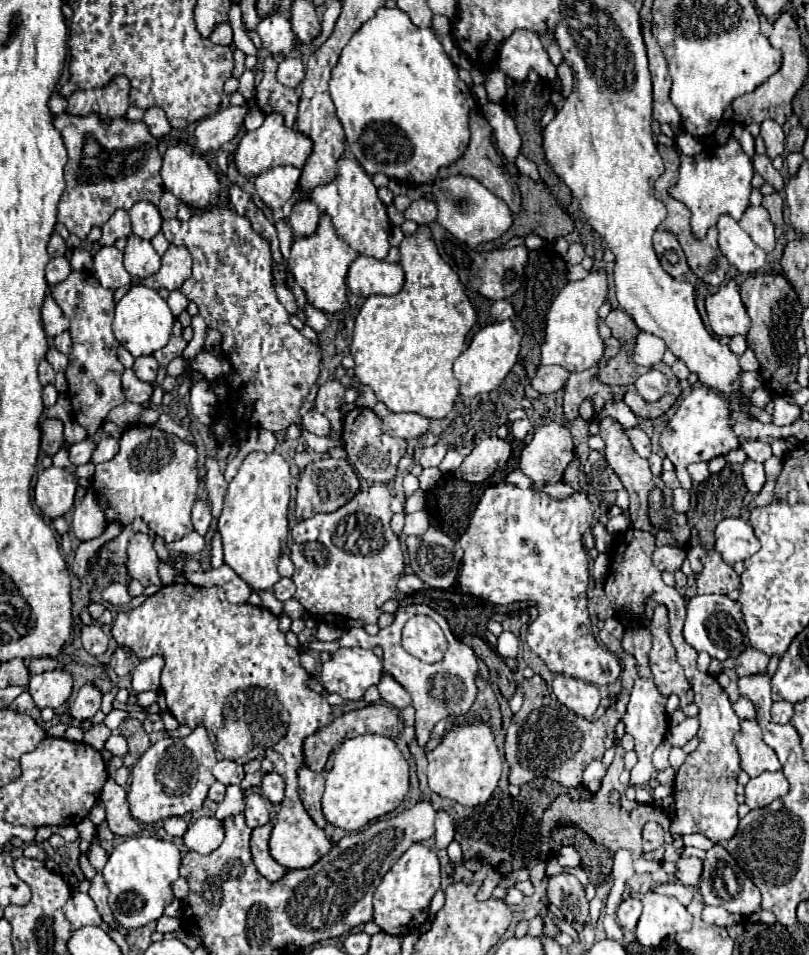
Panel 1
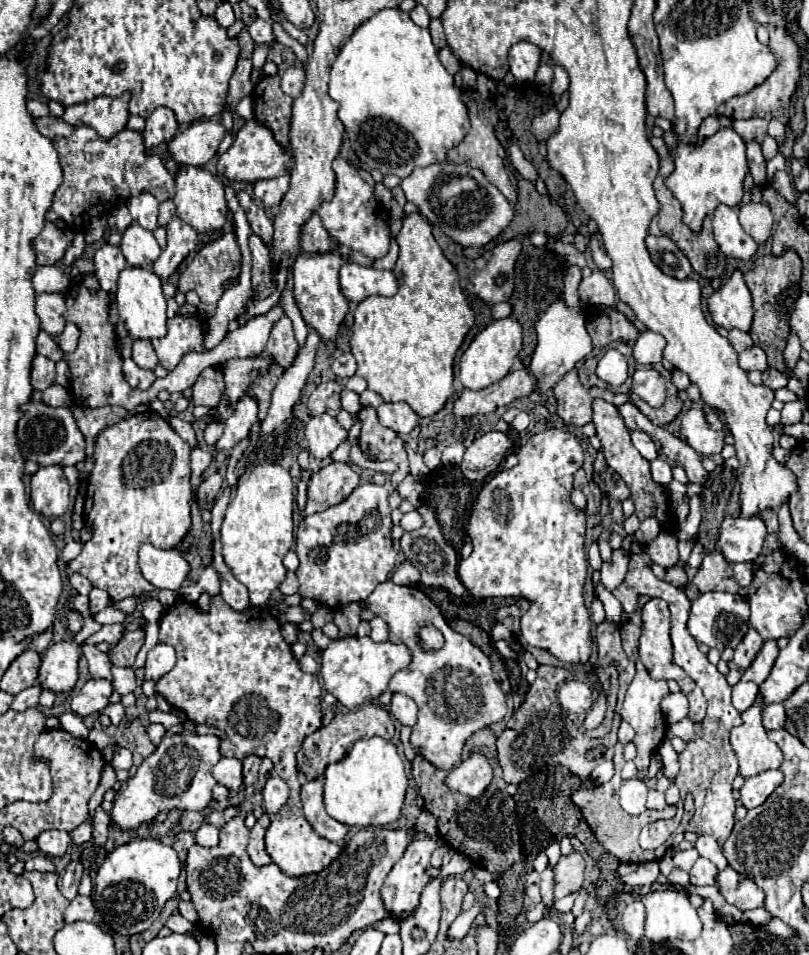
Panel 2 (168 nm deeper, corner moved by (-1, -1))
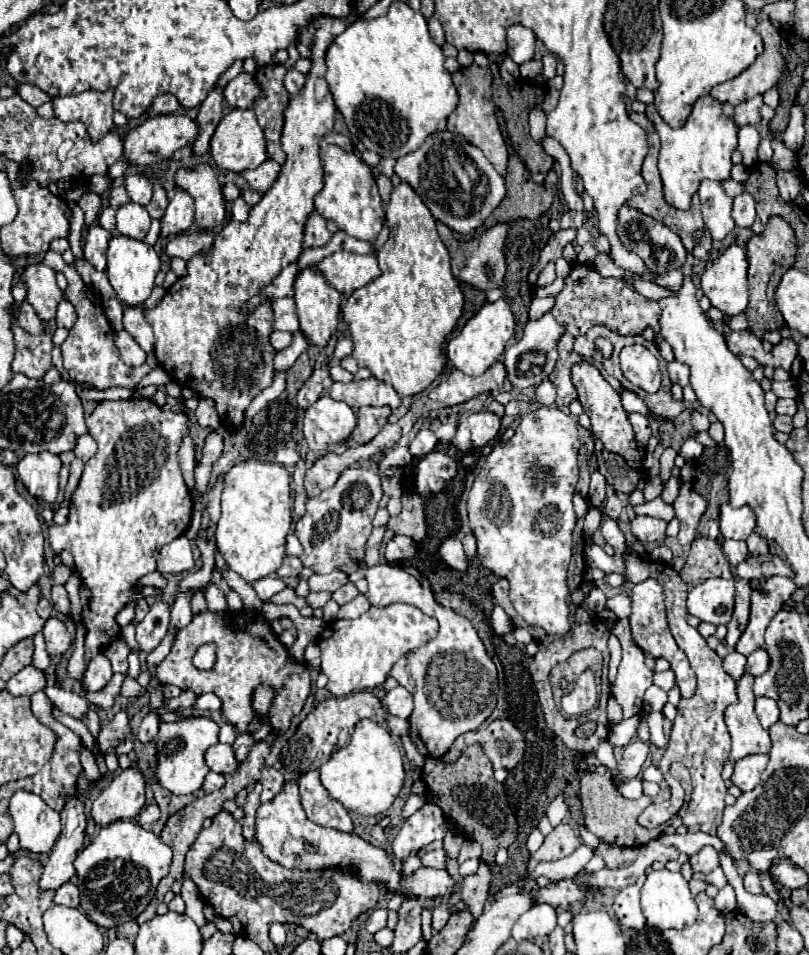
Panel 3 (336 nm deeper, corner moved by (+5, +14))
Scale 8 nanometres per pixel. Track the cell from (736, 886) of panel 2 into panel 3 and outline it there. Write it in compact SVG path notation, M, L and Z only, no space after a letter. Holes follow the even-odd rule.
M749 872L749 874L743 878L743 882L745 882L745 890L747 890L749 894L763 894L761 880L759 880L759 876L757 876L755 872Z

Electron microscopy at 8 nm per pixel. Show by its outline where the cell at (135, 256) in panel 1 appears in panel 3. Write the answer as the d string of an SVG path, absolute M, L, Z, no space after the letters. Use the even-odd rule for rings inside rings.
M129 202L117 210L117 232L135 240L143 240L149 230L151 218L145 206Z

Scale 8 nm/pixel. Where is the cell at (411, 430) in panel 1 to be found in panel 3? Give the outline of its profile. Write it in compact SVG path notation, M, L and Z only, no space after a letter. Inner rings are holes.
M373 376L367 380L353 380L349 384L335 382L329 394L333 400L347 402L353 410L359 410L361 406L391 406L395 410L401 406L401 398L395 388Z

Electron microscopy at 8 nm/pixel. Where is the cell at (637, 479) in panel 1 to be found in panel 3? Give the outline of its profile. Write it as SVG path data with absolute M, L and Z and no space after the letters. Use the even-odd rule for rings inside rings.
M591 362L573 364L571 380L573 380L573 386L577 388L579 402L581 402L583 410L587 408L587 414L591 418L593 436L599 438L609 452L615 452L615 454L623 456L635 470L643 472L643 464L641 464L643 458L641 458L641 454L637 450L637 444L635 444L635 438L633 438L633 428L629 424L629 420L627 420L627 412L621 406L619 394L611 388L611 384L601 376L601 372Z

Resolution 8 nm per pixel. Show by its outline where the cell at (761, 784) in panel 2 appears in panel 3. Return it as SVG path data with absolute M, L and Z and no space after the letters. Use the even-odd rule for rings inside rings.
M755 754L755 756L745 756L743 760L735 760L731 782L739 786L743 792L753 790L761 782L761 774L767 762L769 762L767 754Z

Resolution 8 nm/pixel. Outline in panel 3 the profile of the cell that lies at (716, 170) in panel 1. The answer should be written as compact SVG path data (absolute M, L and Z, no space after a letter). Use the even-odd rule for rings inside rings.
M701 96L693 104L693 112L689 114L685 126L671 128L667 126L653 104L647 104L647 118L653 122L659 138L659 172L663 180L663 196L667 204L687 210L691 206L691 196L697 192L701 180L717 180L723 182L731 176L731 154L737 148L737 126L729 116L723 114L721 104L711 96Z

